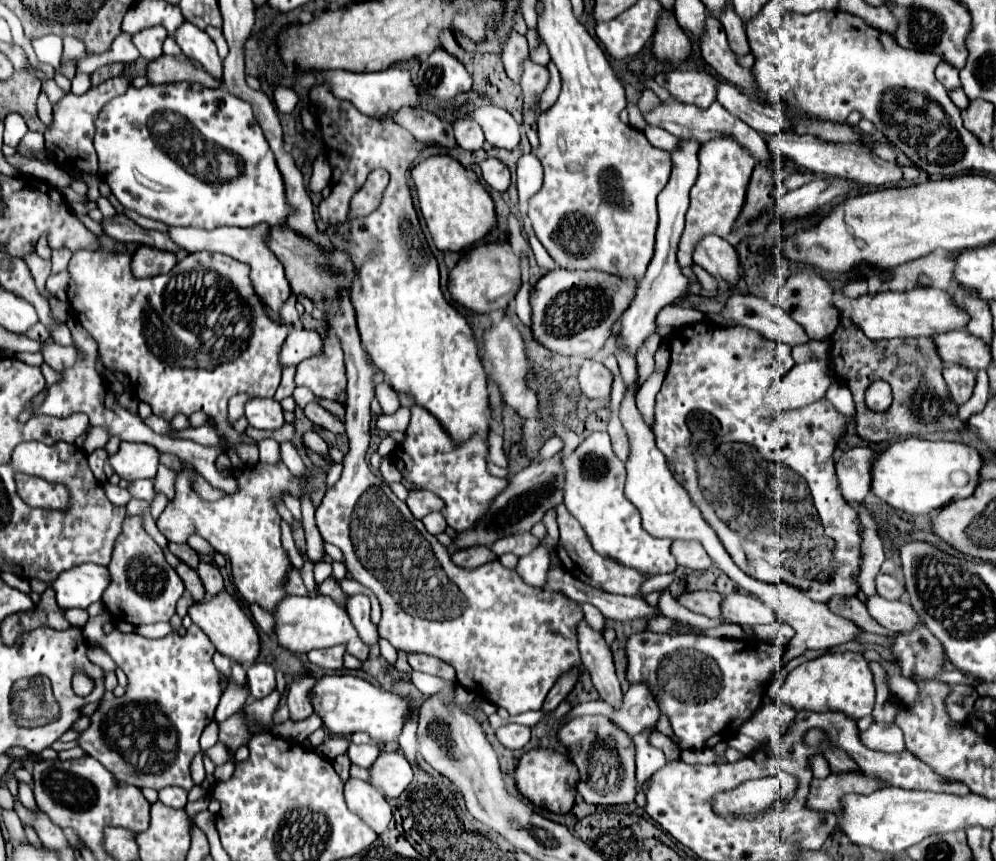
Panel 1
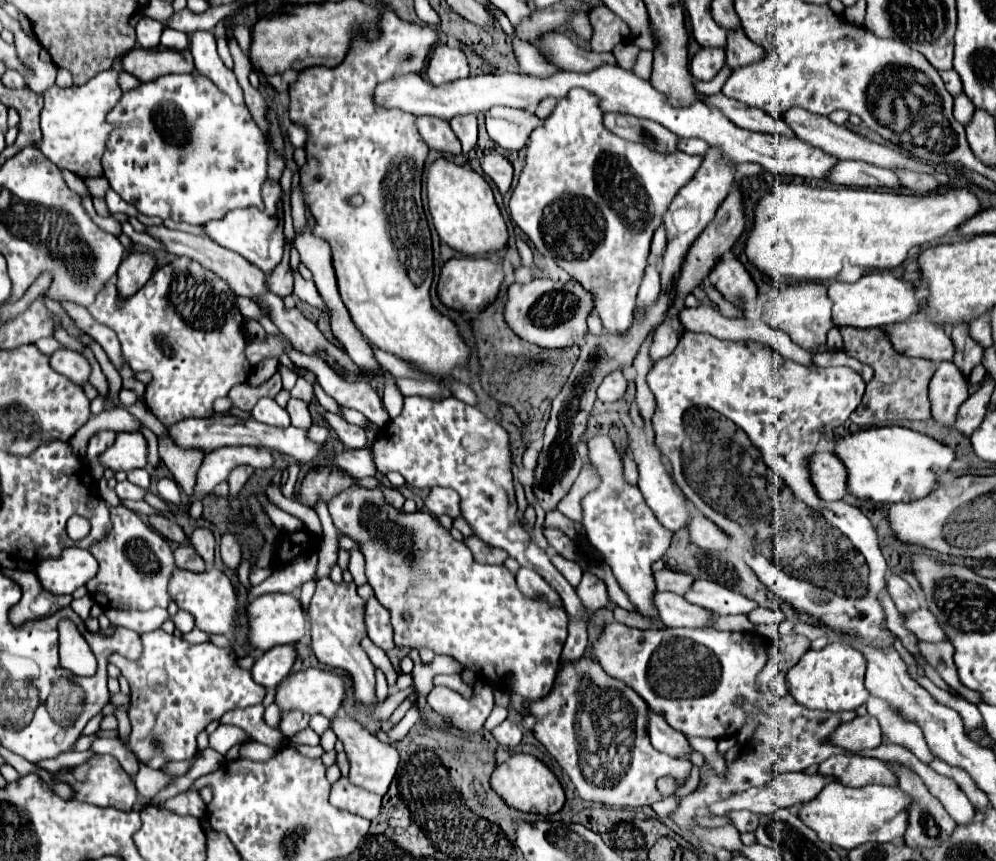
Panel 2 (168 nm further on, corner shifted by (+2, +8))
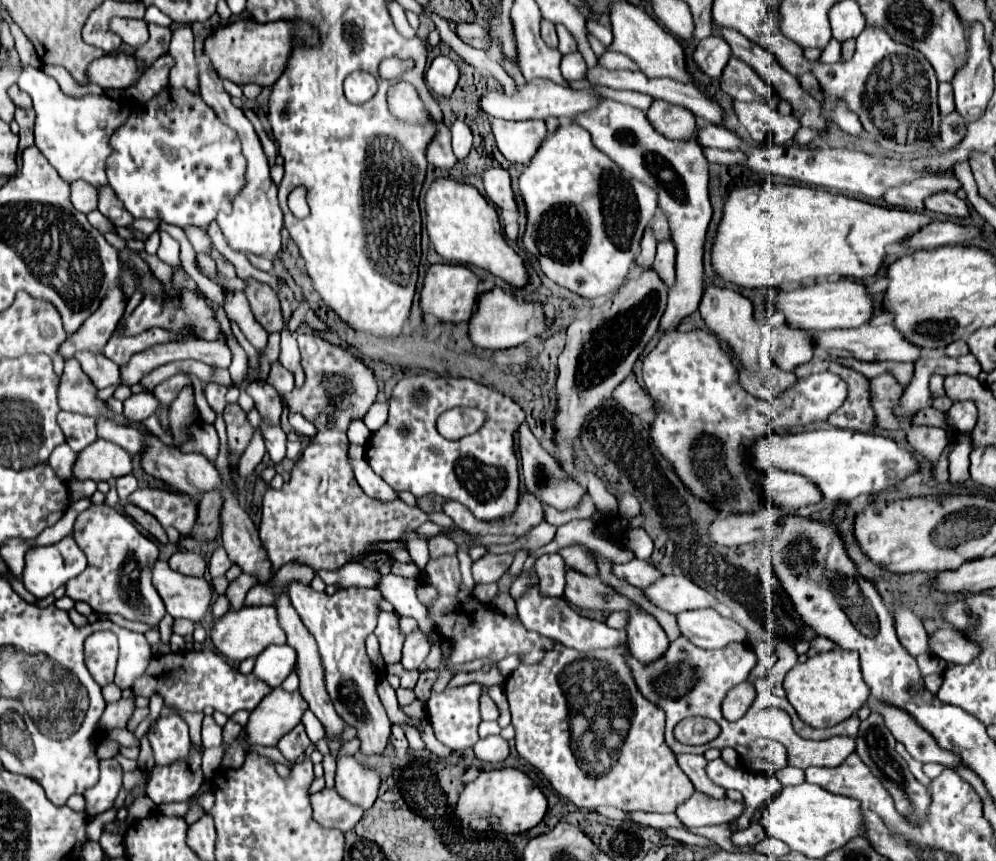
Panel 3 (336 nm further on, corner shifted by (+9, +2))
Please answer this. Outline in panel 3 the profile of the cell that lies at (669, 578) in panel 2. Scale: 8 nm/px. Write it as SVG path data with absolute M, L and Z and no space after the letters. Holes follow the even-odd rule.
M634 558L626 564L612 564L612 574L620 580L626 580L628 584L632 584L636 588L646 588L660 576L660 572L652 564L638 560L638 558Z

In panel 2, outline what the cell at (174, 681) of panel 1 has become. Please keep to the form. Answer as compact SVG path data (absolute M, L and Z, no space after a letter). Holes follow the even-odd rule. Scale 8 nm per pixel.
M161 628L143 634L141 642L143 652L137 660L129 660L118 653L109 657L109 663L121 672L133 672L129 704L131 734L123 744L137 762L163 768L167 762L193 758L197 752L195 738L207 724L219 720L227 710L253 706L265 696L265 688L253 682L251 672L235 666L235 654L211 642L191 644Z

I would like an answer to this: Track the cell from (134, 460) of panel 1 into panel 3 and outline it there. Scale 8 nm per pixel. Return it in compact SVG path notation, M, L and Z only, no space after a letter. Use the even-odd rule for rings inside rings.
M96 440L78 452L72 474L76 480L110 480L132 472L132 456L106 440Z

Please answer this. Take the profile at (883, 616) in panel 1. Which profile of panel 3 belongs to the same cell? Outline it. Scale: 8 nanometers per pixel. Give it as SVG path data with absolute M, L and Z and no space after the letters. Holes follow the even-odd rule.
M946 626L942 630L936 630L934 636L930 636L930 652L950 664L968 664L980 654L980 644L968 640L956 628Z

